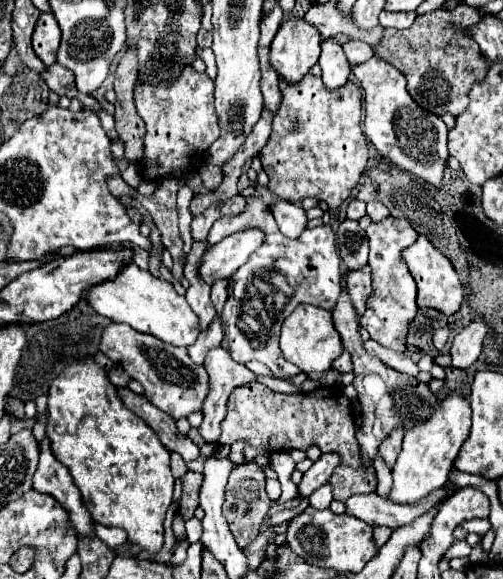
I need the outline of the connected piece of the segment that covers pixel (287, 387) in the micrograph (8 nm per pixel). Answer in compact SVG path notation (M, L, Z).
M213 348L207 358L205 358L205 368L207 368L207 374L209 374L209 394L207 394L207 400L203 404L203 424L201 424L201 436L207 440L207 442L215 442L217 446L221 444L219 442L219 434L221 434L221 420L225 418L225 404L227 404L227 398L229 394L241 386L241 384L249 384L249 382L261 382L265 384L267 388L275 390L275 392L287 392L287 394L295 394L295 392L301 392L299 386L287 382L287 380L279 380L279 378L273 378L273 376L263 376L263 374L255 374L251 372L247 366L241 366L237 364L223 348Z

